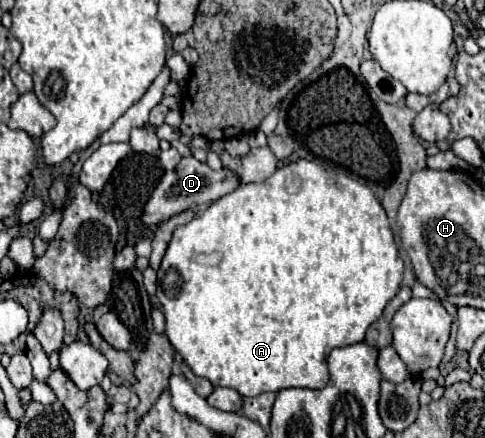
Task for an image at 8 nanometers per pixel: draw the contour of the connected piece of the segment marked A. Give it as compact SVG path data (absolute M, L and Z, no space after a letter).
M321 159L292 161L276 169L274 175L270 175L262 183L246 183L234 189L232 193L222 195L202 215L196 215L190 223L176 227L162 259L162 265L158 269L156 297L166 317L166 337L198 377L206 377L208 381L212 381L212 385L236 389L244 397L256 397L266 391L280 391L288 387L322 389L328 383L328 349L360 343L370 323L374 323L382 315L386 303L398 293L404 261L398 255L388 215L364 179L352 175L349 171L337 171L335 166L336 164L331 166L331 163Z

